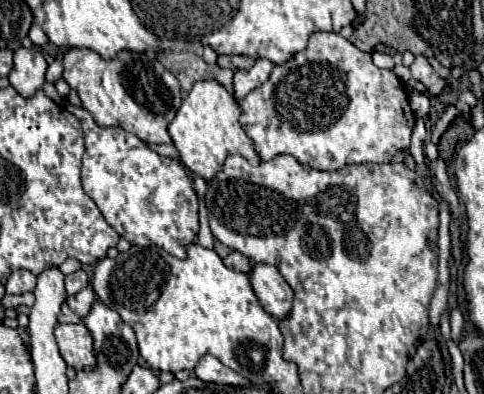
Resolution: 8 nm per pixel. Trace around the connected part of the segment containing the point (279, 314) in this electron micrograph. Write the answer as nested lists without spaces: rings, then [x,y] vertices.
[[[253,264],[249,280],[261,306],[275,318],[285,318],[291,310],[293,290],[275,266]]]

